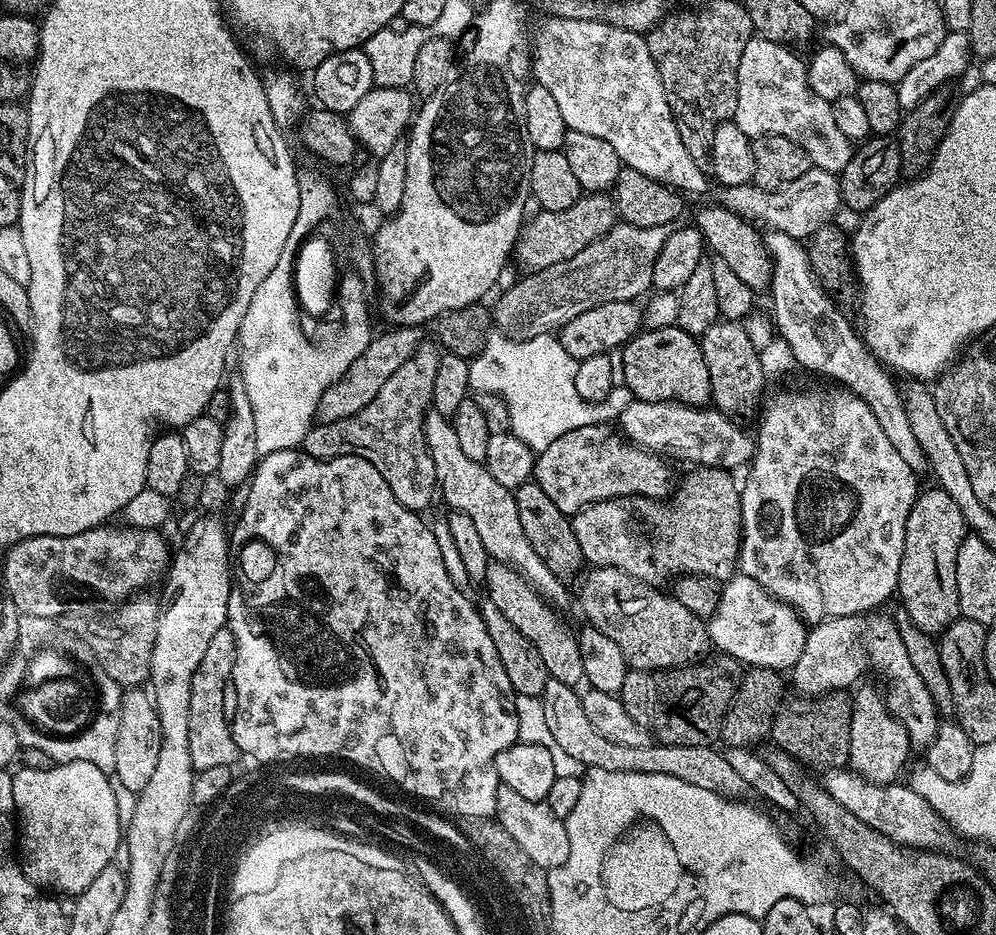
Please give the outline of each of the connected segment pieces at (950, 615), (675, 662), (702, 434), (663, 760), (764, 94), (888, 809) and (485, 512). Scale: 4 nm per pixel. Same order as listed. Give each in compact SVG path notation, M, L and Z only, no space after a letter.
M932 486L929 492L921 491L917 495L906 518L906 538L896 587L899 603L923 632L940 634L960 616L956 563L958 550L969 532L958 502L943 488Z
M598 566L592 571L583 588L580 596L580 606L589 619L589 625L605 634L617 643L622 651L623 658L635 671L661 672L670 668L680 667L684 664L695 663L703 659L711 649L711 640L708 636L707 623L693 614L692 611L682 606L673 595L668 596L660 593L660 590L640 590L630 597L622 594L622 590L632 590L638 584L632 576L614 567Z
M633 399L618 418L619 431L649 452L673 452L684 460L693 460L693 465L725 470L743 469L754 456L753 437L748 437L735 423L739 424L731 415L724 415L712 406L663 404L637 399Z
M551 678L546 682L546 690L542 697L545 706L546 724L554 742L573 758L584 764L585 769L614 770L615 772L633 772L634 774L670 774L674 778L682 778L682 782L690 782L690 786L698 786L707 792L716 792L727 798L744 798L749 795L748 784L730 766L727 755L723 751L716 752L715 747L706 746L670 746L659 742L649 742L646 746L621 746L618 742L610 742L610 738L602 738L598 730L586 718L586 710L582 710L581 693L571 684L563 684Z
M753 35L750 42L746 42L746 50L742 50L742 62L738 62L738 106L734 121L738 130L749 138L768 135L781 135L788 138L800 147L808 156L815 167L830 171L835 174L843 172L844 167L850 162L854 151L853 141L838 130L834 122L832 105L827 100L818 98L808 88L808 70L805 61L795 56L791 47L775 44L766 38Z
M828 770L823 776L822 786L828 791L830 798L842 802L842 806L846 806L846 810L850 810L854 818L862 818L862 822L866 822L894 843L921 850L944 850L949 847L948 824L907 783L875 784L851 770Z
M429 410L424 413L424 437L428 453L434 462L439 495L444 495L445 502L449 504L447 507L451 511L466 514L466 518L474 522L489 557L521 572L529 584L545 597L562 595L565 585L550 572L546 562L542 562L542 558L534 554L534 546L530 546L526 530L522 530L522 518L518 518L518 506L513 489L500 485L481 461L465 454L462 445L458 443L455 423L441 412Z

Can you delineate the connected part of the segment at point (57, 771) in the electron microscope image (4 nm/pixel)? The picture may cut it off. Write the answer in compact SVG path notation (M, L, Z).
M72 760L69 764L53 763L46 770L15 769L12 785L18 817L18 844L22 849L22 867L28 879L44 890L79 894L98 878L101 870L117 859L116 851L122 848L122 822L120 804L116 801L117 789L109 773L98 770L90 762Z

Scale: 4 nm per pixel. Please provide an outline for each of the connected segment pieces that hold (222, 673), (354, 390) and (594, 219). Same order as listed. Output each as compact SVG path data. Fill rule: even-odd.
M227 628L218 630L206 650L190 686L190 762L196 772L213 769L214 766L230 765L234 754L234 734L230 723L229 709L224 709L224 695L229 695L236 643L234 634ZM222 746L222 748L220 748Z
M399 325L378 336L375 335L363 354L350 366L348 375L344 376L326 392L319 400L317 417L328 423L350 417L358 410L369 405L377 396L378 391L386 384L387 378L409 360L419 347L412 344L412 332L422 332L419 325Z
M584 194L580 200L574 202L574 206L567 207L566 210L558 213L540 210L536 214L533 220L531 217L521 228L520 239L517 240L514 249L518 260L520 256L521 262L528 270L566 263L582 250L586 250L586 246L601 240L618 223L616 205L613 197L608 194Z

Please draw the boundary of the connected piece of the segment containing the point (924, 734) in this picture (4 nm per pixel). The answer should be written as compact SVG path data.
M873 615L867 621L866 656L872 664L885 676L892 680L892 685L886 688L888 708L902 722L908 735L909 745L913 749L927 749L936 736L938 713L936 703L930 698L930 690L926 690L926 682L918 678L918 670L910 663L910 654L906 654L906 646L902 646L902 638L896 629L895 619Z

